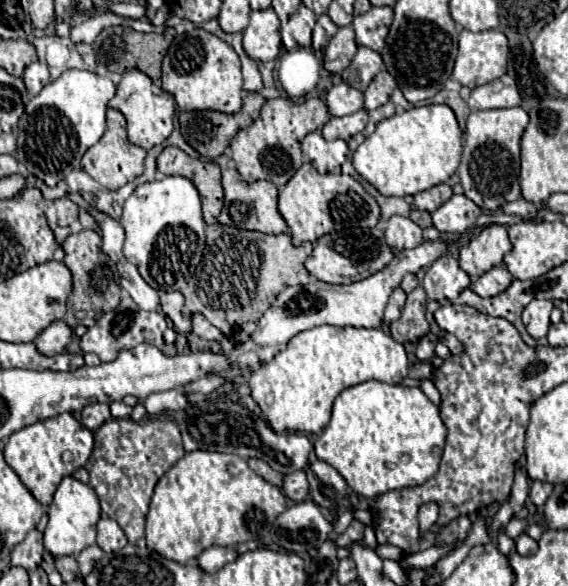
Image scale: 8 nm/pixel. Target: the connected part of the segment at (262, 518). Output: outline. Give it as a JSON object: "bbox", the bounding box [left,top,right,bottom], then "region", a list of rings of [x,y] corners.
{"bbox":[147,451,287,563],"region":[[[191,451],[185,453],[155,485],[147,513],[147,547],[165,559],[187,563],[207,547],[233,547],[267,537],[267,529],[287,507],[285,495],[237,455]]]}

